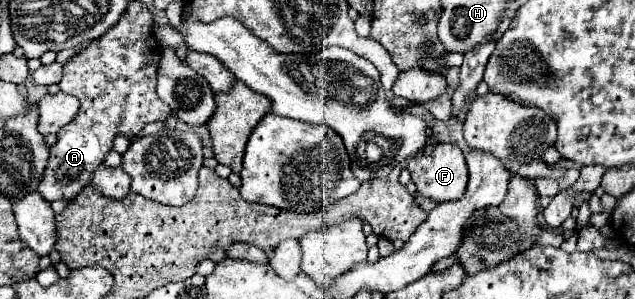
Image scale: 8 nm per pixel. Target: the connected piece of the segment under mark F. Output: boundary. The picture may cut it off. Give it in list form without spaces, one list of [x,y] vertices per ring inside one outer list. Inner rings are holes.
[[[438,143],[430,157],[412,157],[408,163],[408,171],[412,175],[412,183],[418,187],[418,193],[436,203],[458,201],[468,187],[468,167],[464,161],[464,153],[454,143]]]

